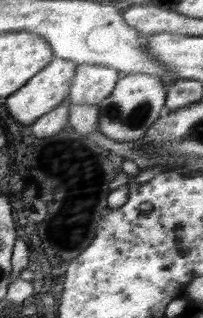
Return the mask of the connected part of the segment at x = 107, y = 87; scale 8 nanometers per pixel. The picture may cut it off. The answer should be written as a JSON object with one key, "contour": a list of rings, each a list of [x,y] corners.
{"contour":[[[77,64],[77,73],[68,98],[72,105],[97,105],[116,89],[120,72],[98,64]]]}

